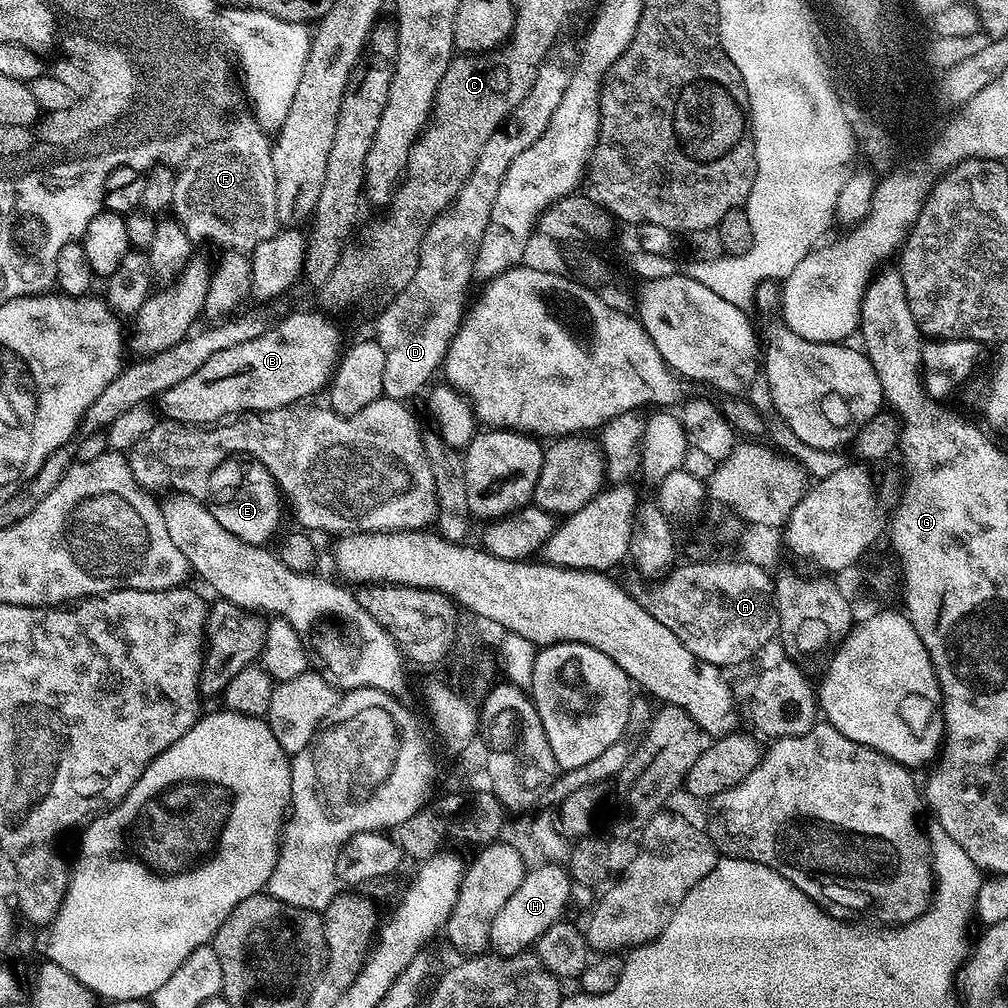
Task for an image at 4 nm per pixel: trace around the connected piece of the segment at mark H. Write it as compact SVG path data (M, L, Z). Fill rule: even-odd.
M541 862L537 868L529 867L522 878L522 886L510 894L506 906L498 910L498 915L490 926L488 939L491 951L500 957L517 956L519 952L529 951L543 932L550 926L561 923L568 895L573 887L567 873L556 862Z

